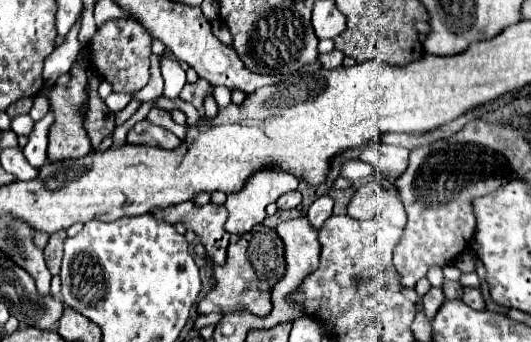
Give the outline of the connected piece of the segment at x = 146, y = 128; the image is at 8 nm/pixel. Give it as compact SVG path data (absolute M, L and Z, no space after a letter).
M141 121L129 131L127 143L131 143L131 145L155 145L155 147L163 147L163 149L177 149L181 145L181 139L163 127Z

